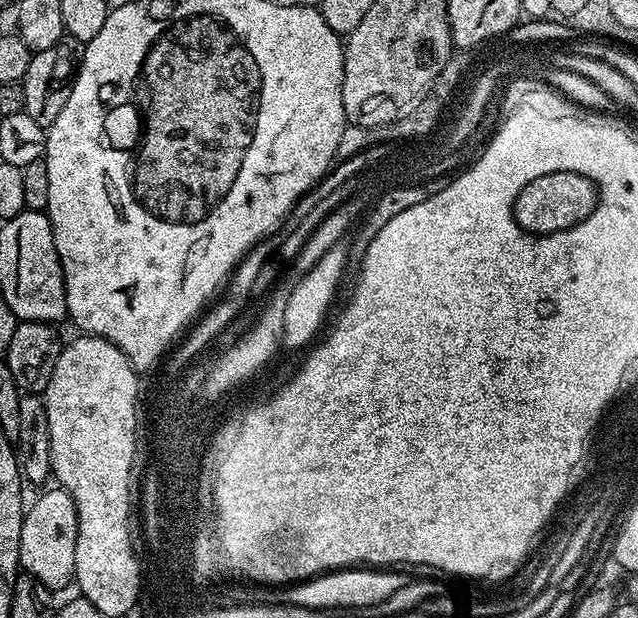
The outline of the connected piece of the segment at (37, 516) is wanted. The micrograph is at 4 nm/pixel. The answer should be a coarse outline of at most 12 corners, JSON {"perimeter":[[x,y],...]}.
{"perimeter":[[46,491],[22,517],[18,566],[61,592],[75,582],[78,514]]}

